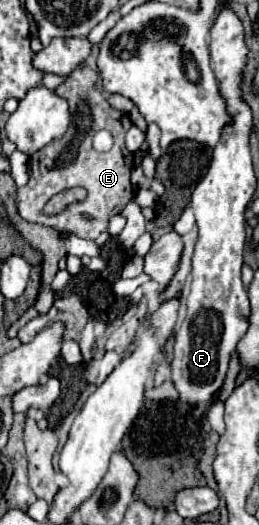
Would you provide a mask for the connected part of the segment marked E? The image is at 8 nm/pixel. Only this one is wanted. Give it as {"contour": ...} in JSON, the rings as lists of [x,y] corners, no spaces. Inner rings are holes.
{"contour":[[[80,65],[66,77],[62,85],[56,87],[56,95],[70,101],[70,127],[60,139],[50,141],[46,147],[30,155],[30,169],[32,169],[30,181],[26,187],[18,187],[16,191],[18,215],[24,221],[52,227],[62,235],[78,235],[82,239],[92,239],[92,241],[108,229],[110,217],[122,213],[126,203],[132,201],[134,197],[134,189],[130,183],[134,157],[124,145],[126,129],[132,123],[128,115],[108,105],[104,95],[96,89],[94,81],[98,81],[98,73],[86,65]],[[100,129],[108,129],[114,135],[114,147],[106,153],[98,153],[92,147],[92,137]],[[74,187],[84,187],[88,191],[86,201],[74,203],[64,213],[54,217],[42,215],[42,209],[52,195]],[[84,217],[92,217],[92,219],[84,219]]]}

